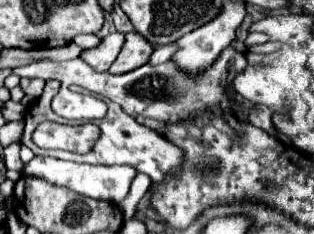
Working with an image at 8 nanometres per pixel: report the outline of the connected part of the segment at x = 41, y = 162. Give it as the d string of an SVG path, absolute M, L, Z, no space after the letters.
M34 157L26 167L24 167L24 175L32 175L32 177L42 177L54 185L62 185L62 187L70 187L80 195L92 197L92 199L106 199L112 203L120 203L128 191L130 185L136 177L136 169L132 167L106 167L106 165L80 165L80 163L72 163L72 161L60 161L60 159L52 159L52 157Z

